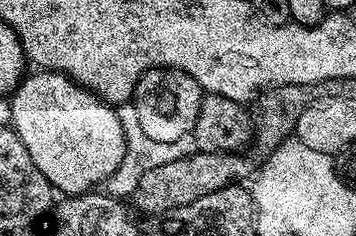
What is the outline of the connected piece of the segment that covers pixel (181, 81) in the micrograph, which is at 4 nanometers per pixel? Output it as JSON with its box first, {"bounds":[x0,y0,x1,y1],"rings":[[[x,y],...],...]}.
{"bounds":[132,68,203,145],"rings":[[[152,68],[139,79],[135,87],[132,105],[142,134],[150,138],[153,145],[169,144],[184,140],[197,124],[203,88],[184,71],[171,68]]]}

